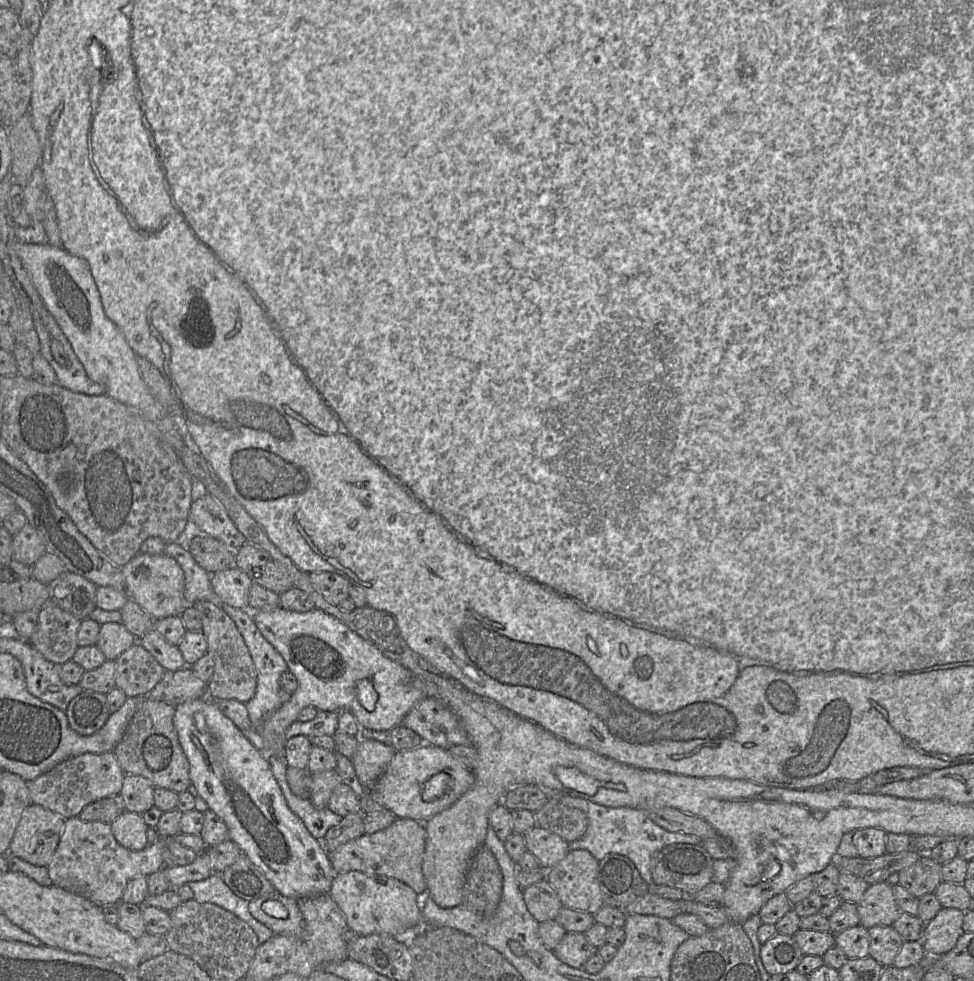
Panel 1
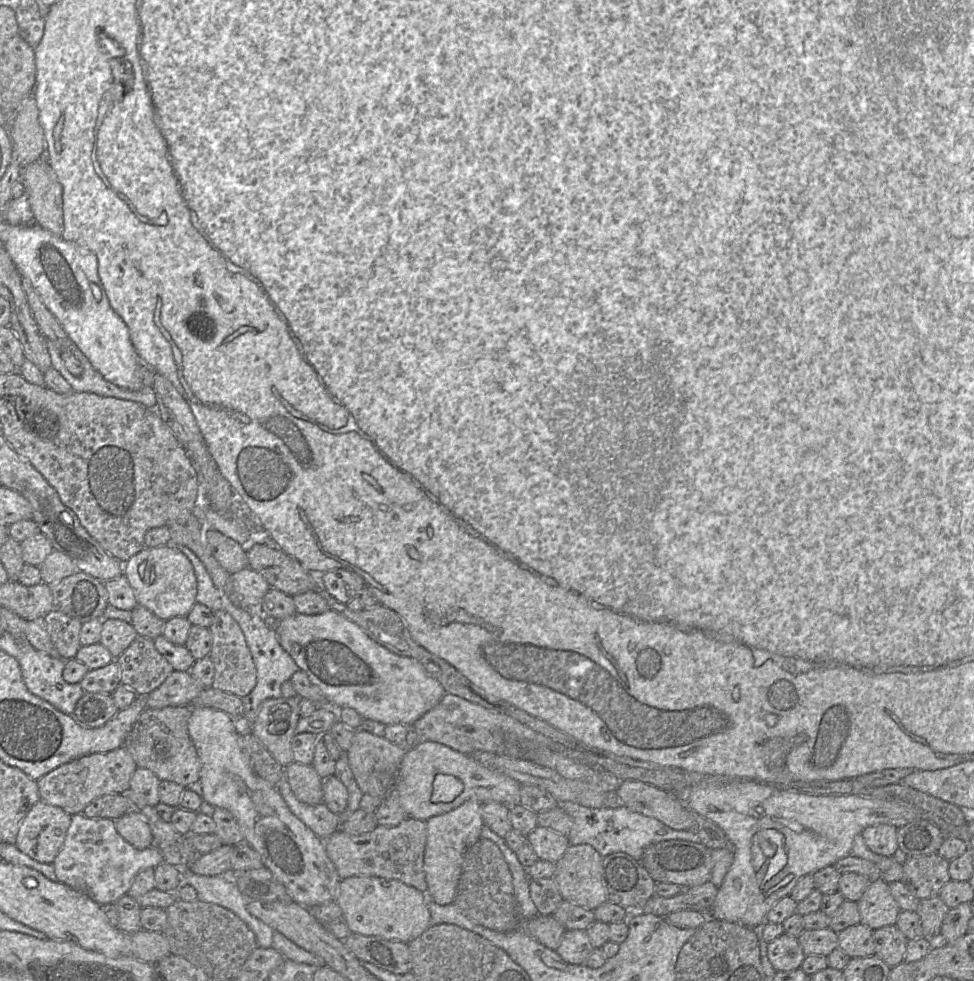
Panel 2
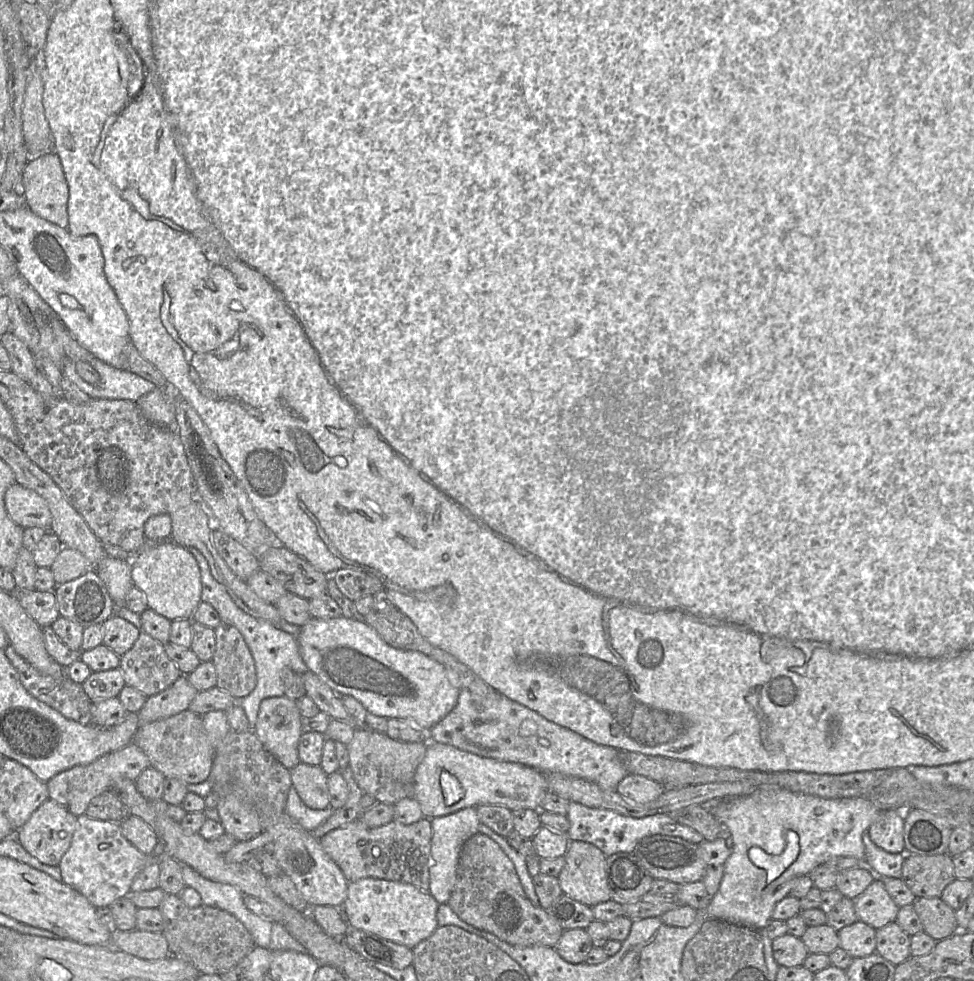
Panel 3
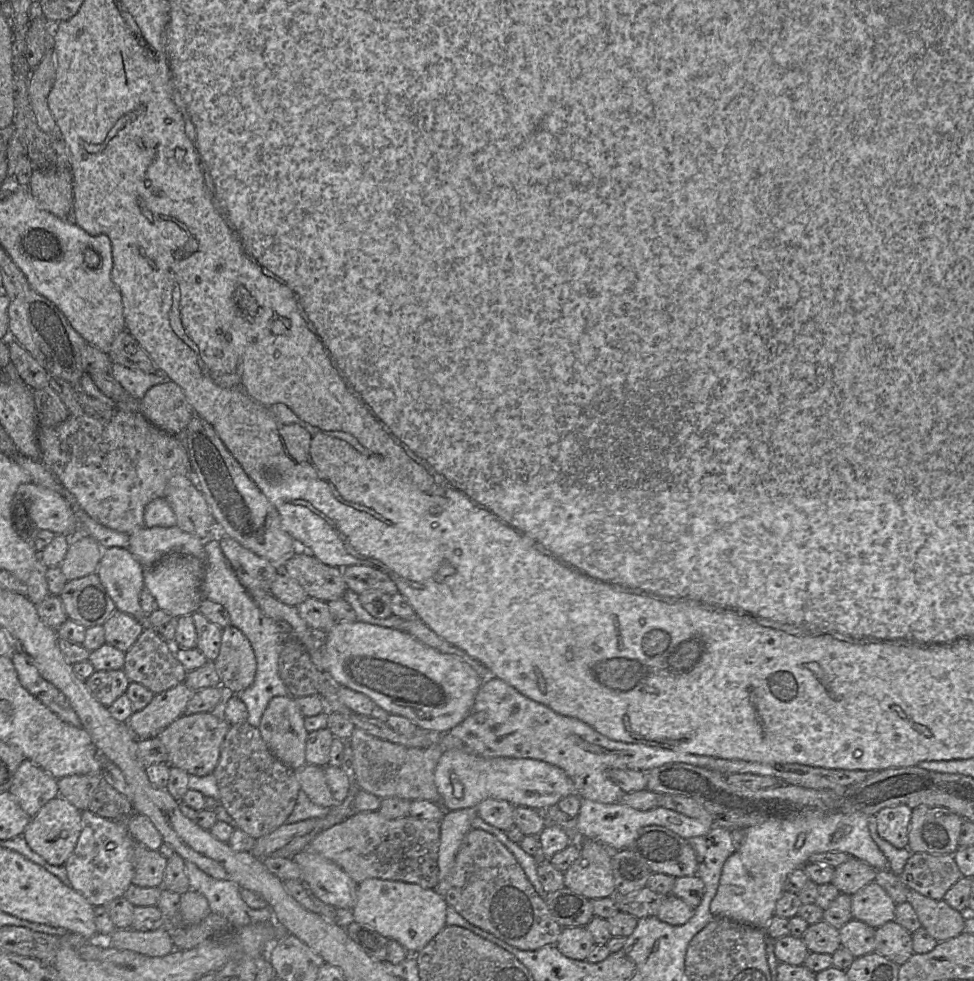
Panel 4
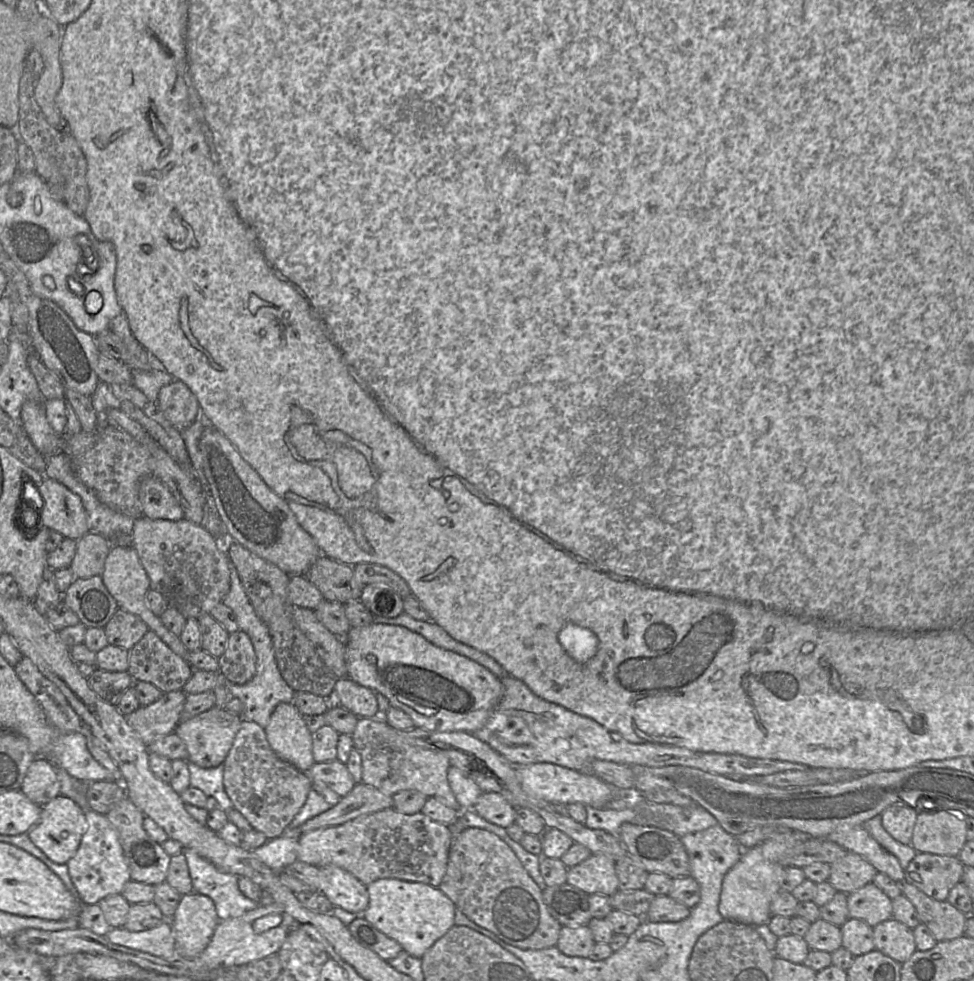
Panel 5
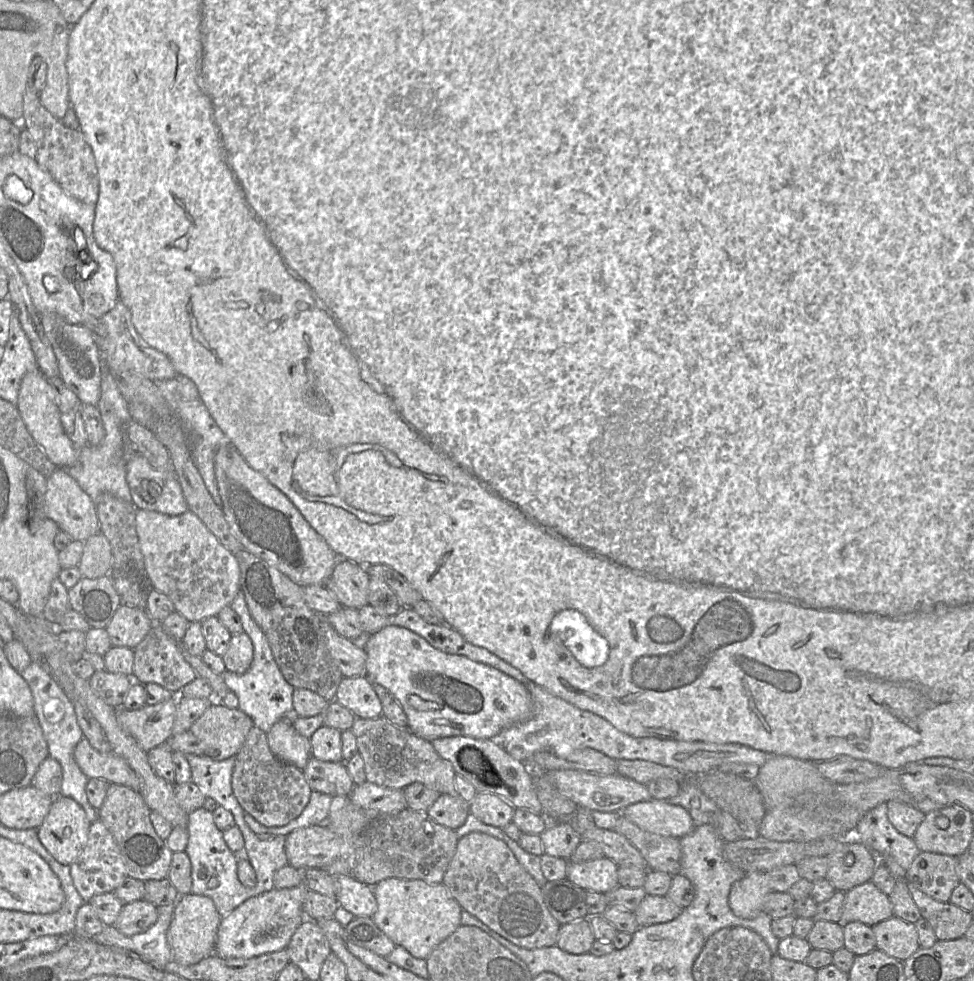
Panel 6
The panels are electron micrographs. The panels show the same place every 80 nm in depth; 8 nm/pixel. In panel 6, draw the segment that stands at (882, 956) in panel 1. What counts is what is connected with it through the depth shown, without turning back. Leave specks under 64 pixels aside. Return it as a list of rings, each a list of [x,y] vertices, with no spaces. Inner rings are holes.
[[[894,915],[873,926],[873,932],[876,948],[900,961],[920,948],[915,924]]]

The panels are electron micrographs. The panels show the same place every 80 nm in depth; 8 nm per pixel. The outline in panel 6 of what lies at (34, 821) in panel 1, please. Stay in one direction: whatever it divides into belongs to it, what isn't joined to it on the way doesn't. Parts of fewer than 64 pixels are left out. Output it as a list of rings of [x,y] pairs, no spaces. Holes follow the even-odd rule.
[[[55,796],[37,835],[43,846],[61,864],[70,865],[88,838],[91,822],[73,798]]]

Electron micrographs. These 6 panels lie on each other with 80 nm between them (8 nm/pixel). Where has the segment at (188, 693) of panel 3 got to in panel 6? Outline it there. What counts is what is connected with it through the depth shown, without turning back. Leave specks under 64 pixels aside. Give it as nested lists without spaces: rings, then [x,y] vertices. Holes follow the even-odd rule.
[[[178,695],[137,710],[117,708],[120,726],[131,734],[143,750],[165,744],[173,735]]]

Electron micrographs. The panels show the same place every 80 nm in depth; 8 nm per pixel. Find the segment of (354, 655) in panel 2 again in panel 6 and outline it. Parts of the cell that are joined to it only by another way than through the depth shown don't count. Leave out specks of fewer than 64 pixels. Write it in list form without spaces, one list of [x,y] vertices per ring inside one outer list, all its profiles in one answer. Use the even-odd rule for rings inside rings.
[[[385,626],[369,636],[364,650],[367,655],[364,675],[373,684],[383,686],[399,702],[408,719],[407,729],[429,741],[449,736],[496,740],[504,729],[532,715],[531,695],[524,684],[492,666],[442,652],[405,627]]]

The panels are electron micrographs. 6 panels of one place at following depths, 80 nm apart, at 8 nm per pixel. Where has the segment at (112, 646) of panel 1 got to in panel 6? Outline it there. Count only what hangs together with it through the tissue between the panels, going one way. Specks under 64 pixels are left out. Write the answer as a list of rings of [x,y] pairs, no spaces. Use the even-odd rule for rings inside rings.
[[[122,604],[106,631],[112,646],[134,649],[155,624],[146,609]]]

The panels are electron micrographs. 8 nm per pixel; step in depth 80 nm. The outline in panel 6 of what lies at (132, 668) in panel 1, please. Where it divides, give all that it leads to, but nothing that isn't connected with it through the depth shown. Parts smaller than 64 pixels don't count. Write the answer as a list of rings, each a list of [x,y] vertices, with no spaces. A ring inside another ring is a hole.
[[[155,624],[146,637],[134,648],[132,678],[142,684],[156,683],[175,695],[179,695],[185,685],[197,677],[196,672],[185,660],[182,647],[161,625]]]

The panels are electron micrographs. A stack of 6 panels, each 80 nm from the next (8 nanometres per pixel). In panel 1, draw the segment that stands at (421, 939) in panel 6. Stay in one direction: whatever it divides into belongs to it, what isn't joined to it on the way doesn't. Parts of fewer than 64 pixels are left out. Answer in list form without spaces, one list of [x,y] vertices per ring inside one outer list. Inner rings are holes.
[[[359,871],[336,874],[328,892],[346,919],[346,926],[355,935],[387,934],[401,938],[422,922],[421,897],[403,882]]]

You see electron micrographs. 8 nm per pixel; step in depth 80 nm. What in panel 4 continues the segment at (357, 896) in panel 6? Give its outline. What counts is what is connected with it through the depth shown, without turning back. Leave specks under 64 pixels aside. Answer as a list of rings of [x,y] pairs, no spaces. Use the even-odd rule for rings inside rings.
[[[308,849],[292,859],[301,869],[301,881],[316,898],[334,908],[353,909],[358,884],[337,864]]]

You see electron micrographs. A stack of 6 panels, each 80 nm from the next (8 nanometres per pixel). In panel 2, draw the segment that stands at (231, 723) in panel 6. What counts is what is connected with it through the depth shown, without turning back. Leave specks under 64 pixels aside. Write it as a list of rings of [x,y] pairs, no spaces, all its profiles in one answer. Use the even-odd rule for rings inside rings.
[[[191,706],[145,708],[129,734],[124,747],[132,756],[137,768],[151,770],[160,781],[172,781],[187,788],[200,776],[200,760],[188,734]]]

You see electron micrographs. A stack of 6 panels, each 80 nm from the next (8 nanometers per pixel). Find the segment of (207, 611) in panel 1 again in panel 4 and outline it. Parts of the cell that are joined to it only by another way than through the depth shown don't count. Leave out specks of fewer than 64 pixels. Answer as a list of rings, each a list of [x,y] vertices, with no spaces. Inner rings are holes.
[[[234,626],[223,629],[220,651],[213,662],[226,693],[237,694],[254,681],[257,662],[253,648],[243,632]]]

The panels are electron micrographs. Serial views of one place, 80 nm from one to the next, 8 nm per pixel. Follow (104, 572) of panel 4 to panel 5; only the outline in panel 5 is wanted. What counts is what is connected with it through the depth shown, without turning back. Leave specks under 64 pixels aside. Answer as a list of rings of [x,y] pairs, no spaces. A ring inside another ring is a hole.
[[[112,545],[105,560],[104,570],[101,574],[104,585],[117,601],[120,609],[126,610],[146,623],[149,630],[155,632],[177,655],[186,660],[189,651],[180,638],[170,632],[160,618],[147,607],[145,596],[152,588],[147,573],[142,566],[138,554],[132,546]]]

